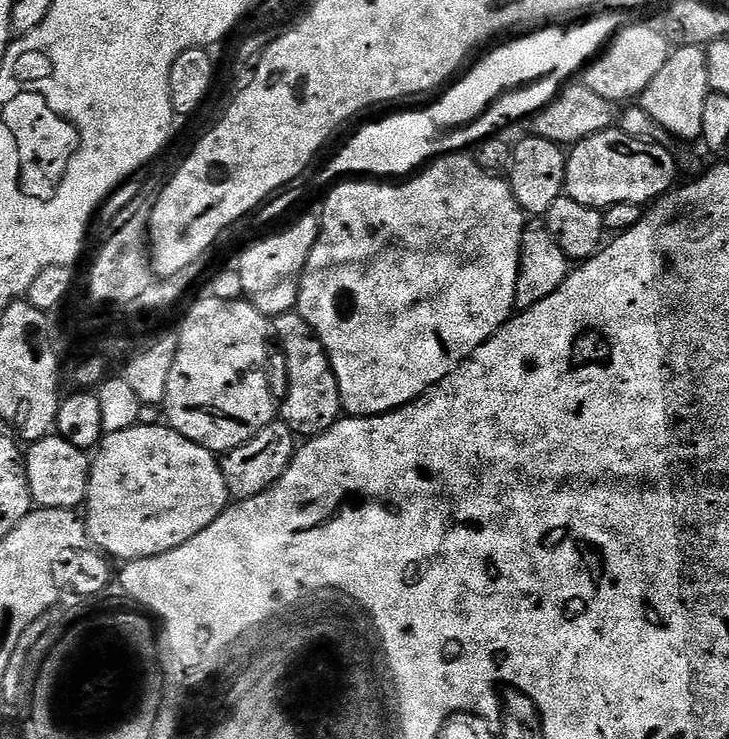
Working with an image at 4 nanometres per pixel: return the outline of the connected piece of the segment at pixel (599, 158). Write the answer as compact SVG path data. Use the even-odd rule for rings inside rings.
M616 126L571 145L567 158L564 191L582 206L601 210L622 202L648 206L677 183L678 165L669 149L650 140L630 138Z

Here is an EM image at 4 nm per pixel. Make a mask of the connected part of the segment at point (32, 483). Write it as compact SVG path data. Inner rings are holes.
M49 434L27 445L24 469L32 502L36 508L79 509L88 499L88 475L92 469L90 456L85 449L70 446L59 434Z

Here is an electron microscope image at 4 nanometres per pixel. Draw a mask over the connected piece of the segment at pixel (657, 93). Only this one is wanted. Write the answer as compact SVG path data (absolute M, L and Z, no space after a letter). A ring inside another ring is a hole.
M682 44L669 51L666 62L654 82L638 97L639 107L643 108L656 124L660 124L670 135L680 142L699 141L702 137L702 106L710 89L706 78L706 54L704 48L694 44Z

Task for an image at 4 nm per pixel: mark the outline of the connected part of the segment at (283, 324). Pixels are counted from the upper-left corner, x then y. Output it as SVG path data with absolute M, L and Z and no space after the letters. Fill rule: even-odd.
M293 310L275 317L270 328L275 339L276 336L280 339L280 348L284 351L284 372L288 375L288 393L284 396L284 404L282 400L279 405L279 419L290 426L297 437L320 436L333 428L342 416L340 387L330 358L315 330L301 318L299 311Z

